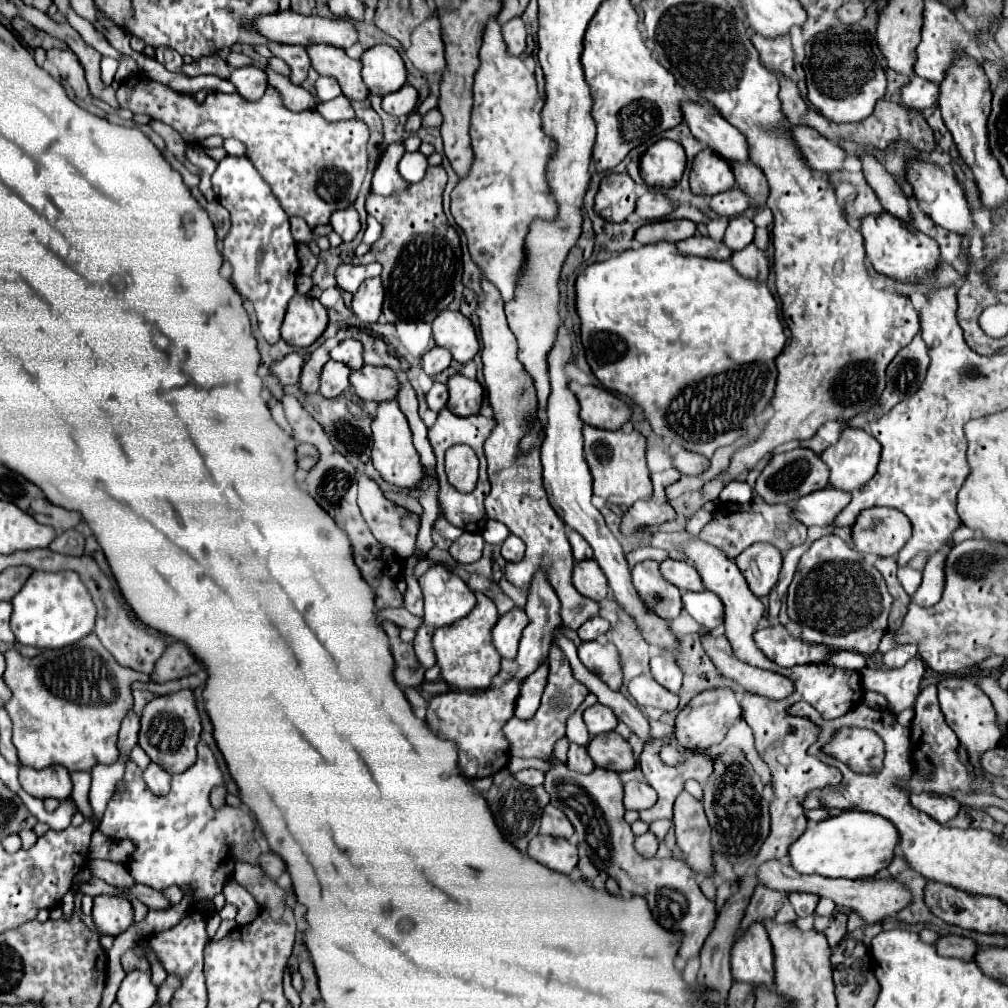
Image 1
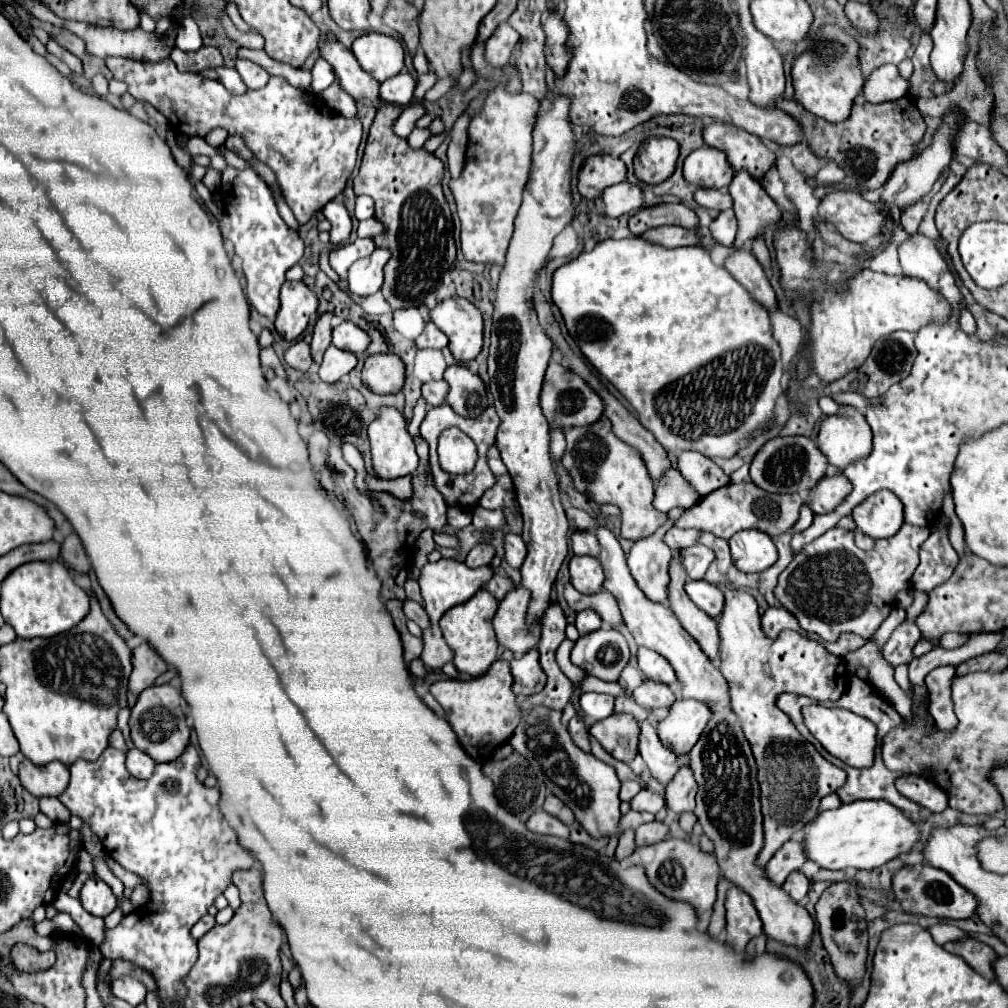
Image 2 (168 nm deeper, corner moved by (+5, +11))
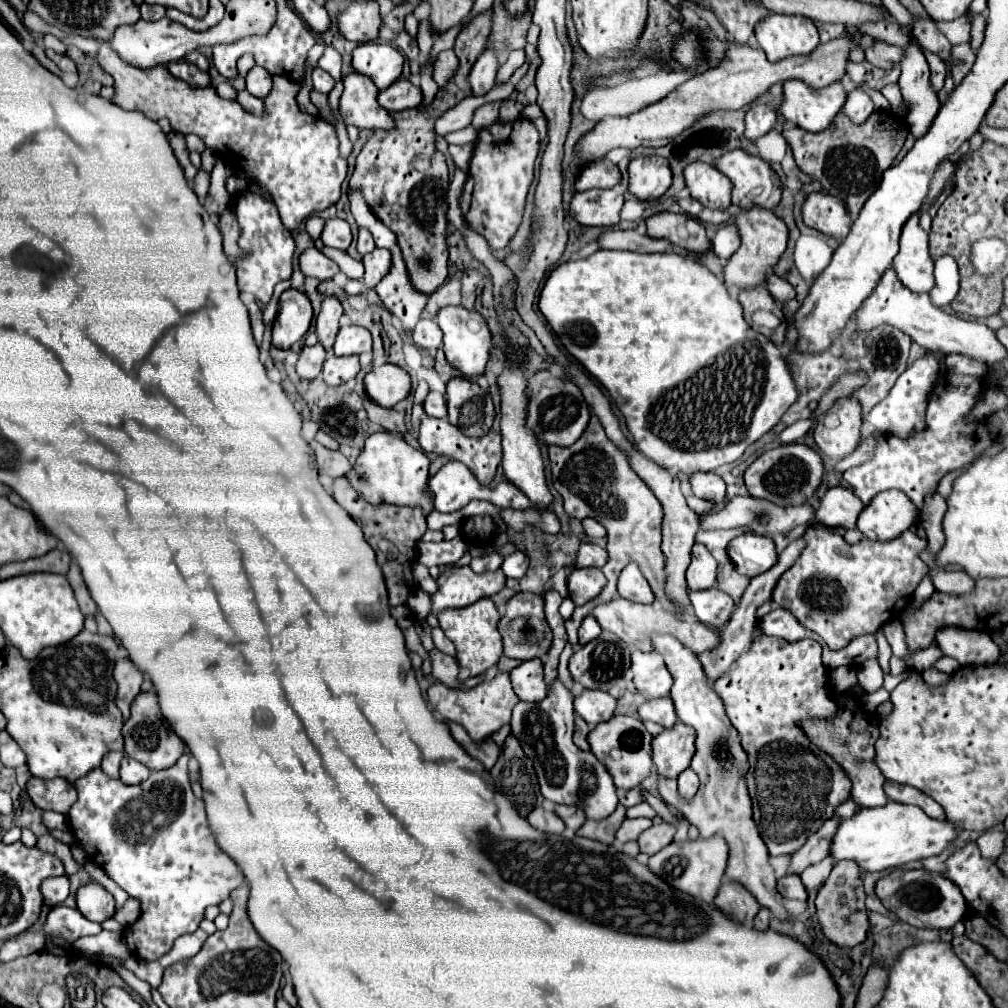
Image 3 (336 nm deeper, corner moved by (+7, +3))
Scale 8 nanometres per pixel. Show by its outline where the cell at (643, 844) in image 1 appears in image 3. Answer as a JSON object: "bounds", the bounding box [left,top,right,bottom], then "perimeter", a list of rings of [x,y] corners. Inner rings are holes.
{"bounds":[637,822,675,856],"perimeter":[[[663,822],[663,824],[657,824],[657,826],[653,824],[649,830],[641,832],[637,842],[639,842],[641,852],[653,856],[659,850],[663,850],[667,844],[671,844],[673,842],[673,836],[675,836],[675,826]]]}

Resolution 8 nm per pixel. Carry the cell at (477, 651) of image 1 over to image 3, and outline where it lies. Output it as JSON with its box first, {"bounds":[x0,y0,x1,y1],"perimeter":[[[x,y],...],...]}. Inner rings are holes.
{"bounds":[439,598,503,676],"perimeter":[[[483,598],[471,606],[465,608],[451,608],[451,610],[443,610],[439,612],[439,622],[441,622],[441,630],[445,632],[445,636],[449,640],[453,640],[455,648],[457,648],[457,660],[461,668],[469,668],[471,676],[483,674],[487,668],[491,668],[493,664],[499,662],[501,654],[503,654],[503,644],[501,644],[501,636],[497,632],[497,622],[499,622],[499,612],[493,604],[493,600]]]}

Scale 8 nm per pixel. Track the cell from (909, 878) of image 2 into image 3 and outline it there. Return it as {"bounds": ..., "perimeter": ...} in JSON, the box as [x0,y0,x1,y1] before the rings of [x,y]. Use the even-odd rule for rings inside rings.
{"bounds":[875,870,967,928],"perimeter":[[[893,870],[891,874],[883,876],[875,884],[875,894],[879,896],[881,904],[897,914],[901,922],[907,922],[915,928],[953,928],[967,912],[967,902],[959,888],[945,878],[943,874],[921,870]]]}

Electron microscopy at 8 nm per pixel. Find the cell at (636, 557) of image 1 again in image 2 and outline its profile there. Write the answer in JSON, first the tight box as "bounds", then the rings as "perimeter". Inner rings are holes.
{"bounds":[665,528,699,550],"perimeter":[[[671,528],[667,534],[665,534],[665,544],[671,548],[671,550],[681,550],[685,546],[693,546],[697,542],[697,536],[699,536],[699,530],[681,530],[681,528]]]}

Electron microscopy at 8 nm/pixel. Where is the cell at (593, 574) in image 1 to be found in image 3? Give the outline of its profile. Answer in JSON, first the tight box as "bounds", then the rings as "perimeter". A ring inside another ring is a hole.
{"bounds":[569,568,607,606],"perimeter":[[[575,568],[569,576],[569,596],[575,606],[583,606],[593,600],[605,584],[607,578],[599,568]]]}

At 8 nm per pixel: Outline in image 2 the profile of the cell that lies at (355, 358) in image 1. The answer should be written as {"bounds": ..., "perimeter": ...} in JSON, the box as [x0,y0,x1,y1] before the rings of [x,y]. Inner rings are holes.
{"bounds":[333,322,369,356],"perimeter":[[[341,322],[337,328],[333,328],[333,346],[359,356],[369,346],[369,336],[353,322]]]}

